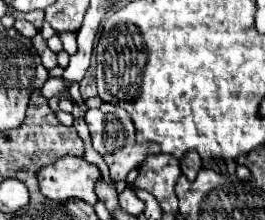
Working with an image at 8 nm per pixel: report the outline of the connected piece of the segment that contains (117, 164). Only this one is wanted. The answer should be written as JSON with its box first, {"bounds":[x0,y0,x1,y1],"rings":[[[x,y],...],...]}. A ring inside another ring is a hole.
{"bounds":[85,103,159,181],"rings":[[[101,103],[101,107],[89,109],[85,113],[85,121],[87,121],[89,131],[91,131],[93,149],[99,155],[103,155],[103,159],[107,161],[113,181],[125,181],[127,179],[127,173],[131,169],[137,169],[143,163],[145,157],[159,153],[159,145],[157,143],[143,143],[143,145],[139,145],[135,141],[135,129],[133,129],[131,117],[129,117],[129,113],[125,113],[125,109],[121,109],[117,105]]]}

